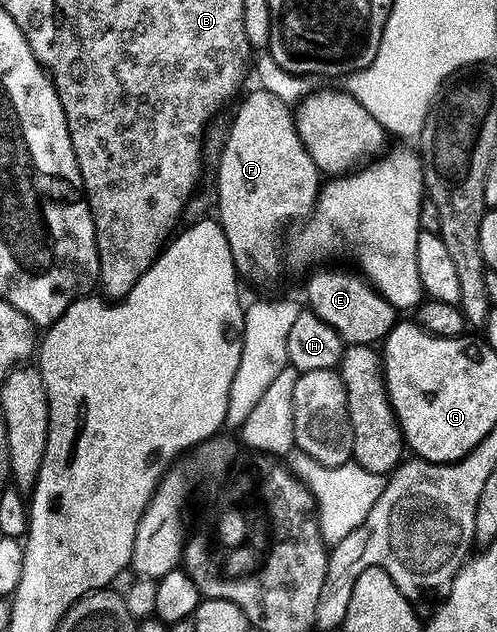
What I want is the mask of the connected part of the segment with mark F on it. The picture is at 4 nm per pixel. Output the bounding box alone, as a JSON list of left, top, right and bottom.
[215,90,323,283]

